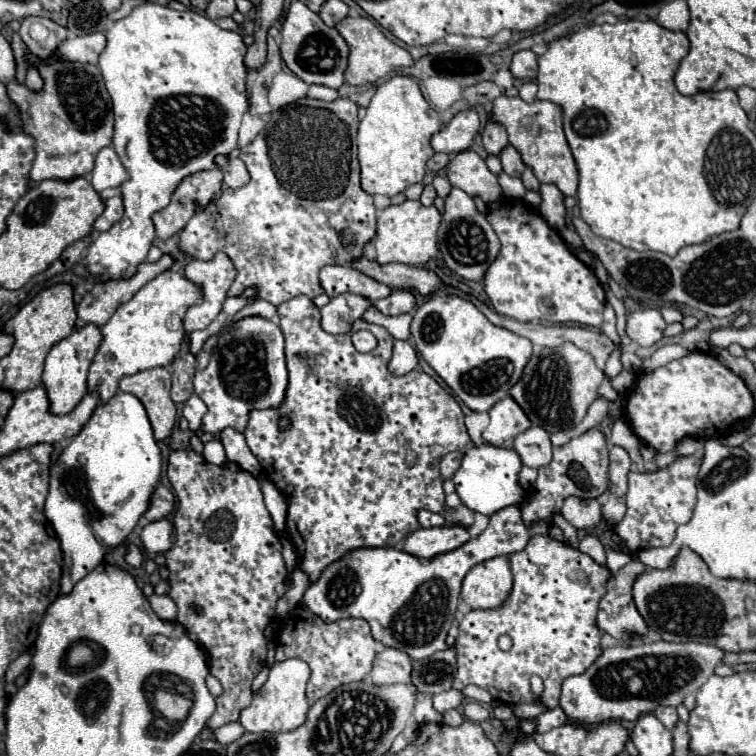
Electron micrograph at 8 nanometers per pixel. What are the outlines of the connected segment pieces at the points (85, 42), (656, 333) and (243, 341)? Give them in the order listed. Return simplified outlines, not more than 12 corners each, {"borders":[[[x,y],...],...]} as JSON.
{"borders":[[[85,34],[59,44],[59,56],[97,64],[105,34]],[[659,310],[627,316],[625,334],[639,346],[661,340],[665,320]],[[243,318],[209,338],[201,430],[243,432],[285,400],[281,328]]]}

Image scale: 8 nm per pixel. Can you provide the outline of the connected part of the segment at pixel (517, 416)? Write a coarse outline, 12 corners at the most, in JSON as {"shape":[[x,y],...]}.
{"shape":[[511,396],[489,410],[483,440],[493,446],[525,432],[531,422]]}

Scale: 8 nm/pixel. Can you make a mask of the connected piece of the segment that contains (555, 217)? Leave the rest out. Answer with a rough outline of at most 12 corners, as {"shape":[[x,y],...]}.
{"shape":[[541,184],[541,216],[551,228],[565,228],[563,194]]}

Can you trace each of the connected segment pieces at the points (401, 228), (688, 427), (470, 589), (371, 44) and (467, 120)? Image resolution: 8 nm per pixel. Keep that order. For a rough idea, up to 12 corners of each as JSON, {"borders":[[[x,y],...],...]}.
{"borders":[[[405,200],[377,214],[377,262],[437,256],[441,214]],[[691,352],[635,374],[631,430],[657,452],[751,416],[745,382]],[[505,556],[473,566],[461,598],[473,610],[499,608],[513,588]],[[345,18],[339,34],[351,46],[347,84],[373,84],[411,54],[371,18]],[[475,110],[459,112],[431,138],[435,152],[459,154],[479,132]]]}

